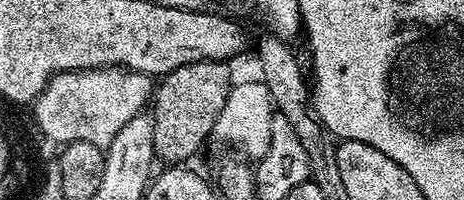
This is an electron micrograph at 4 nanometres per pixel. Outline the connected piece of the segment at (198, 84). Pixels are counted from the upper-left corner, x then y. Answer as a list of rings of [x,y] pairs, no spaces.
[[[198,60],[168,72],[158,81],[153,96],[153,146],[160,161],[182,165],[198,154],[207,139],[212,139],[217,118],[225,110],[225,98],[229,98],[233,87],[231,66],[222,60]]]

